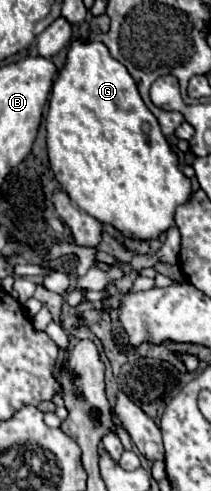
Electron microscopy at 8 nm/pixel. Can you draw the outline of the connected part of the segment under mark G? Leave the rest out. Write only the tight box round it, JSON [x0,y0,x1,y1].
[48,40,192,240]

